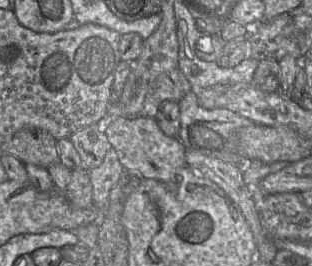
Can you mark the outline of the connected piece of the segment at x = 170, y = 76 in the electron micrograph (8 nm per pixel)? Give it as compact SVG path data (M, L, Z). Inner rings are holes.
M179 69L161 74L150 83L140 116L155 118L163 101L179 102L192 90L190 82Z

